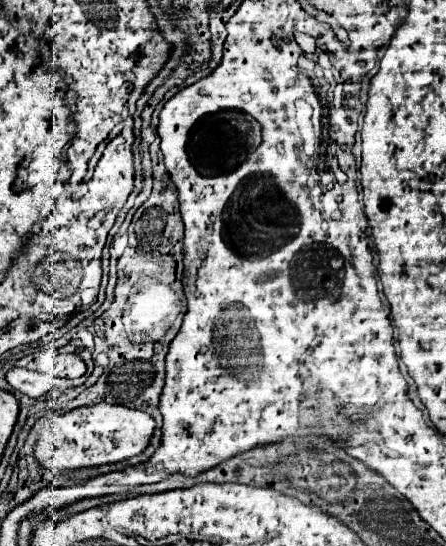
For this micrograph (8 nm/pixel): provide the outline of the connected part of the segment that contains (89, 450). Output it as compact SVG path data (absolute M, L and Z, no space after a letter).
M109 403L77 407L73 411L53 415L51 423L41 429L35 447L35 459L51 471L117 463L139 455L147 447L153 435L153 427L155 421L147 413L137 409Z

